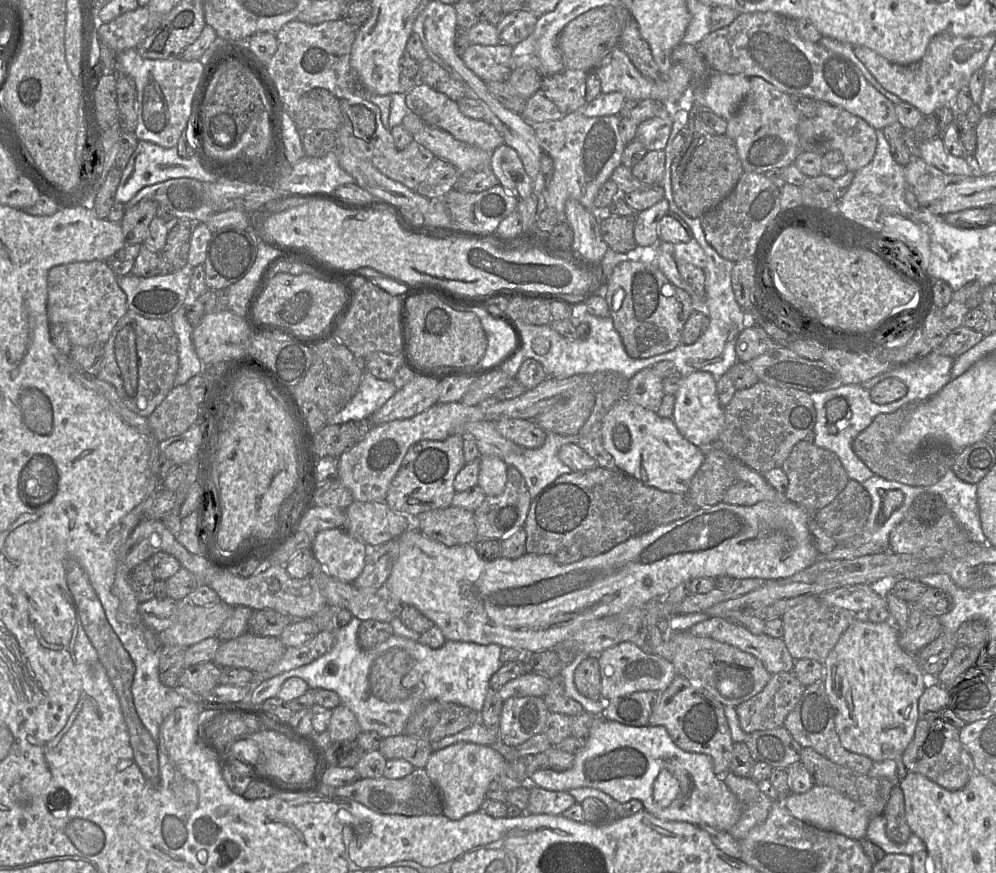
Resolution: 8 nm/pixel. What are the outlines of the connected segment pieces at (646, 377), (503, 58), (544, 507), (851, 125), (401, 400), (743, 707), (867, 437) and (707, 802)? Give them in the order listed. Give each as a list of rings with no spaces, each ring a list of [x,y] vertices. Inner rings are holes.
[[[645,368],[635,374],[628,384],[627,399],[645,409],[657,412],[664,397],[663,379],[652,368]]]
[[[505,43],[471,44],[461,55],[461,59],[485,83],[504,82],[512,73],[512,51],[513,47]]]
[[[600,466],[593,470],[572,471],[559,476],[531,500],[523,526],[526,532],[526,552],[538,555],[555,555],[569,548],[576,538],[581,538],[583,557],[605,553],[627,539],[647,533],[654,528],[683,519],[697,507],[687,495],[665,492],[646,486],[616,468],[607,470]]]
[[[818,101],[815,116],[801,118],[797,125],[800,150],[824,155],[831,150],[839,150],[847,167],[847,171],[856,172],[871,162],[877,147],[876,129],[864,119],[851,114],[845,109]]]
[[[415,376],[370,416],[372,426],[412,418],[438,403],[439,384],[434,379]]]
[[[793,672],[772,674],[768,683],[755,696],[736,705],[740,727],[745,733],[783,726],[786,716],[794,709],[804,690]]]
[[[907,405],[892,413],[879,414],[866,429],[856,436],[852,447],[873,474],[912,486],[930,486],[951,468],[954,455],[958,451],[938,443],[926,443],[915,453],[900,452],[895,446],[895,436],[907,421],[908,415],[917,406]]]
[[[596,717],[586,737],[585,746],[574,754],[573,766],[565,771],[537,770],[528,784],[551,791],[569,791],[573,788],[591,787],[608,794],[619,803],[631,799],[642,802],[643,808],[665,821],[683,821],[697,826],[708,825],[717,830],[729,831],[739,820],[742,807],[736,796],[714,772],[713,759],[703,753],[686,752],[671,739],[662,726],[642,727],[624,725]]]

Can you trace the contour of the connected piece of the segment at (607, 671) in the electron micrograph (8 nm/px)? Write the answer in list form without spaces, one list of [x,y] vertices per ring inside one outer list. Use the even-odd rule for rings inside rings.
[[[622,641],[595,656],[600,669],[601,691],[604,701],[609,701],[633,692],[663,692],[677,676],[674,665],[658,655],[647,653],[631,641]]]

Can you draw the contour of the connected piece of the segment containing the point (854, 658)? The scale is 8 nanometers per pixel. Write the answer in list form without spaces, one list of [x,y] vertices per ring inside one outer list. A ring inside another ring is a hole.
[[[859,616],[851,626],[842,634],[834,648],[831,650],[826,660],[822,664],[822,680],[825,685],[825,691],[831,706],[834,709],[834,725],[836,733],[839,737],[841,745],[848,751],[865,755],[872,761],[880,761],[884,759],[901,758],[908,743],[913,737],[914,727],[919,716],[918,699],[924,691],[924,677],[918,668],[913,655],[904,651],[898,643],[899,634],[895,625],[890,622],[872,623],[862,616]]]

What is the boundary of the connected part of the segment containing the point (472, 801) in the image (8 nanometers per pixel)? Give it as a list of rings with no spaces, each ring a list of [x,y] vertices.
[[[460,742],[433,752],[424,769],[440,792],[443,815],[457,821],[479,811],[489,785],[496,780],[507,763],[494,746]]]

